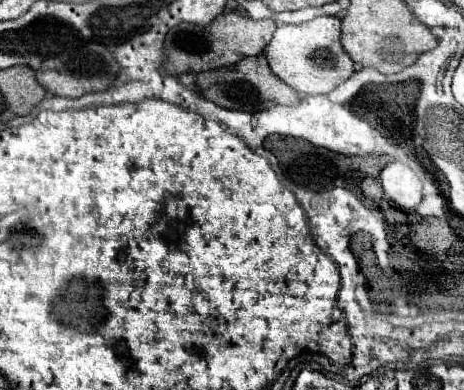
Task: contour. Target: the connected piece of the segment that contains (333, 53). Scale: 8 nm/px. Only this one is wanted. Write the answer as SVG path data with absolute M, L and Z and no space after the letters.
M318 16L298 26L278 26L272 40L264 48L264 56L274 76L302 96L328 94L354 72L354 62L340 44L340 18L336 16Z

